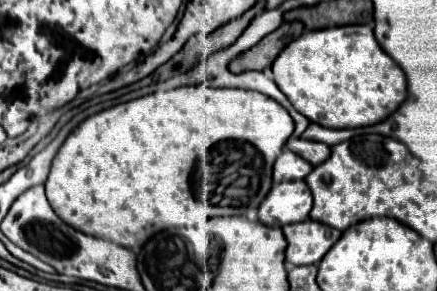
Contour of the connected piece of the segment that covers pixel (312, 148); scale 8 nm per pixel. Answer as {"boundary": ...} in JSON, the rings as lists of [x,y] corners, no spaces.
{"boundary":[[[291,137],[287,141],[287,149],[301,155],[311,165],[319,165],[329,157],[329,145],[319,143],[319,141],[311,141],[311,139],[303,139],[303,137]]]}

